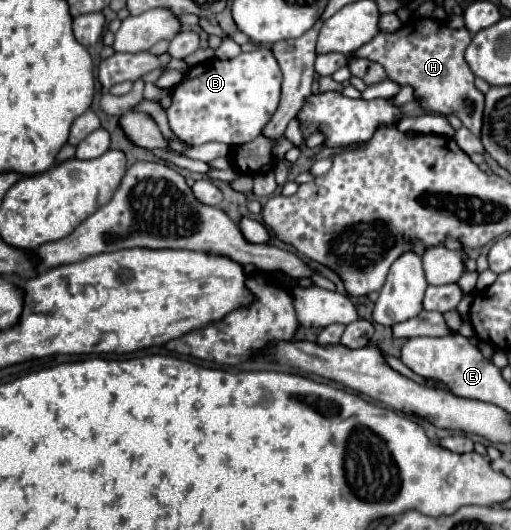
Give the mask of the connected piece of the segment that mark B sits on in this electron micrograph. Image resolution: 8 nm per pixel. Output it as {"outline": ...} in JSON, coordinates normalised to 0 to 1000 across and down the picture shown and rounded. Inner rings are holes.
{"outline":[[[509,87],[497,98],[474,98],[454,113],[411,109],[384,121],[337,170],[337,200],[325,208],[333,242],[376,275],[403,268],[438,268],[474,275],[493,268],[521,230],[528,230],[548,192],[552,136],[528,91]]]}

